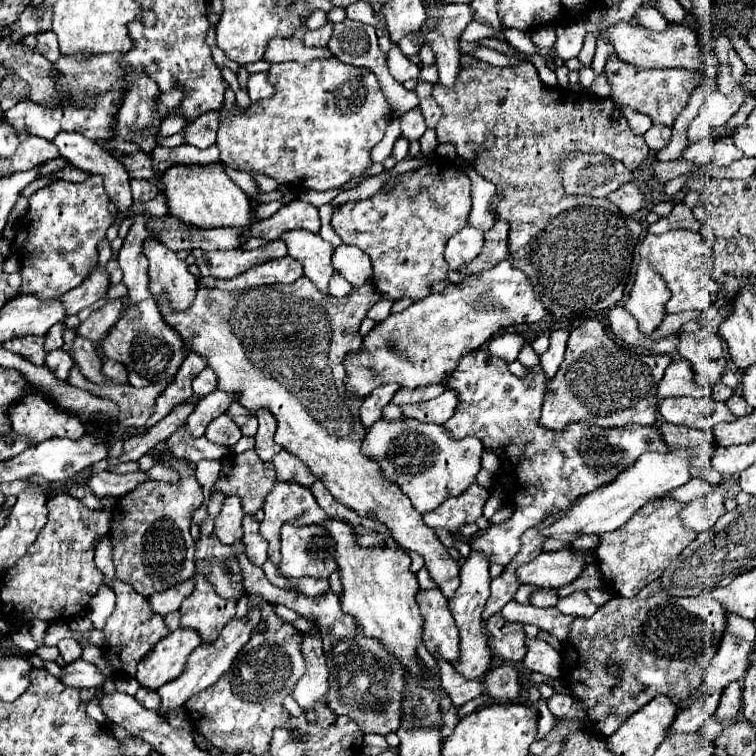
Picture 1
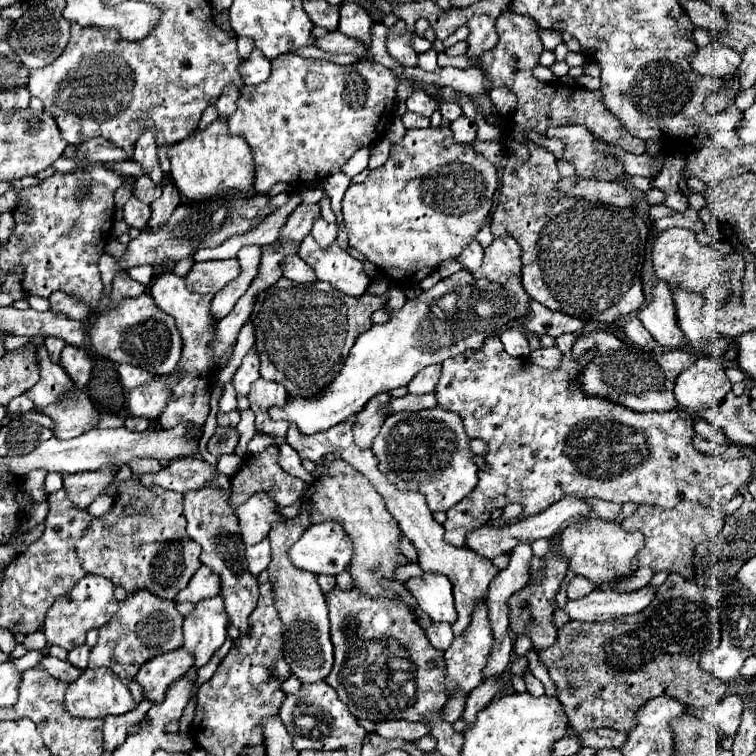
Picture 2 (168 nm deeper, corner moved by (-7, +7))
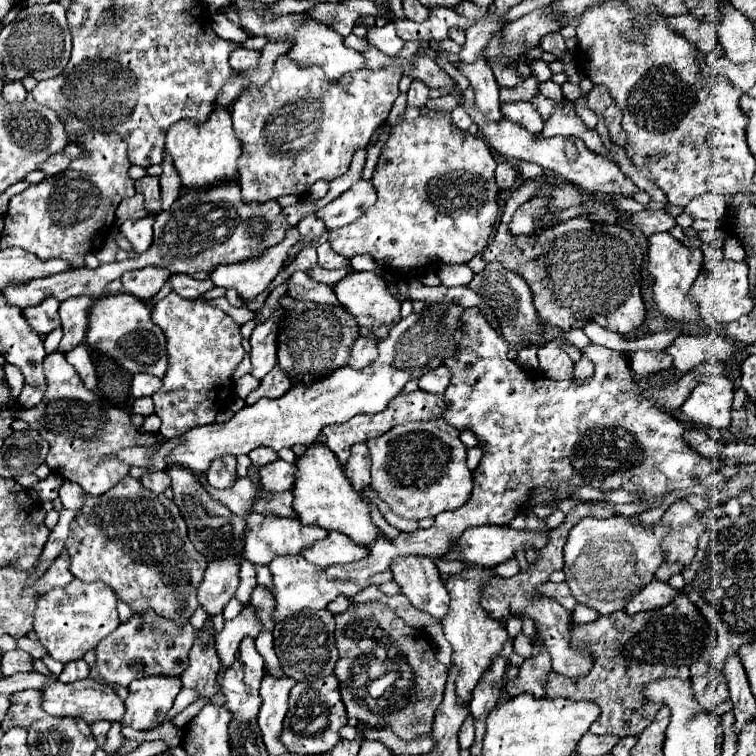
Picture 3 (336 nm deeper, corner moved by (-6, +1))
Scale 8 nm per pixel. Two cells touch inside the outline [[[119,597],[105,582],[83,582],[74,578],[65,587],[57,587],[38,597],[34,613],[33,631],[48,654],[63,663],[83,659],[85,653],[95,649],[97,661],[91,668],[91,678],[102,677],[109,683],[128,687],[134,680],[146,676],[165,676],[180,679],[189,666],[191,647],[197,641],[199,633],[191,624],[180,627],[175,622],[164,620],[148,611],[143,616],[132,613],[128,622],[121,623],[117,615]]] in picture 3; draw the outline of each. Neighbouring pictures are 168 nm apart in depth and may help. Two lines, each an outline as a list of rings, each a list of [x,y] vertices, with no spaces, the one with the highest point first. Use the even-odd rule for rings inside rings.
[[[74,578],[65,587],[57,587],[38,597],[33,631],[48,654],[63,663],[83,659],[99,642],[120,626],[117,615],[119,597],[105,582],[83,582]]]
[[[148,611],[143,616],[132,613],[128,622],[121,623],[95,649],[97,661],[91,668],[91,678],[102,677],[109,683],[128,687],[134,680],[146,676],[165,676],[180,679],[189,666],[191,647],[199,633],[191,624],[180,627]]]

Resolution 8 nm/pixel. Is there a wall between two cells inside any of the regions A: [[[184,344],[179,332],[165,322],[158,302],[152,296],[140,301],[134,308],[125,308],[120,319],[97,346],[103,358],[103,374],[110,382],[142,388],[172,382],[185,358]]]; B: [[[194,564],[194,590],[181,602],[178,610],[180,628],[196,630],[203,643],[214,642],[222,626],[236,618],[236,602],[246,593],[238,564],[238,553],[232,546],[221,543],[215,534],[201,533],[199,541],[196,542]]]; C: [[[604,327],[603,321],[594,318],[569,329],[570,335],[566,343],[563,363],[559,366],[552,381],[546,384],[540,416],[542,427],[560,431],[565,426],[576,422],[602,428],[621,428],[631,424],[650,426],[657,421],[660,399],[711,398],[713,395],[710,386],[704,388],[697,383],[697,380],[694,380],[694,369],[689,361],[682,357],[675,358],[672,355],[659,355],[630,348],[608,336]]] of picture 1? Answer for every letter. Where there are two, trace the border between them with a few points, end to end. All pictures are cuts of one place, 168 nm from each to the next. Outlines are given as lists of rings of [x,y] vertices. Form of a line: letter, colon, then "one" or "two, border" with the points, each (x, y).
A: two, border (103, 360), (108, 358), (120, 362), (127, 372), (129, 383)
B: two, border (196, 574), (201, 573), (221, 597), (235, 602)
C: two, border (675, 358), (666, 367), (658, 383), (657, 395), (660, 398)

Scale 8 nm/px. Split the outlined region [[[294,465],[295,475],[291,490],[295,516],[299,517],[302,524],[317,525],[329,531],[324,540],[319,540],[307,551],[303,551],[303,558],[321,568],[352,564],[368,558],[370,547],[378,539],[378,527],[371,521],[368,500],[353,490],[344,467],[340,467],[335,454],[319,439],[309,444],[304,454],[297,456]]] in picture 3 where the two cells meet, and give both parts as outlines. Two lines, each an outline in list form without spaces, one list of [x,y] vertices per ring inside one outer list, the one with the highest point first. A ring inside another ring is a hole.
[[[319,439],[309,444],[304,454],[297,456],[294,465],[292,505],[295,516],[302,524],[317,525],[329,532],[338,531],[349,536],[356,544],[371,547],[378,539],[378,527],[371,521],[368,500],[353,490],[344,467],[340,467],[335,454],[325,446],[324,441]]]
[[[338,531],[329,532],[324,540],[319,540],[307,551],[303,558],[321,568],[358,562],[370,555],[370,547],[356,544],[349,536]]]

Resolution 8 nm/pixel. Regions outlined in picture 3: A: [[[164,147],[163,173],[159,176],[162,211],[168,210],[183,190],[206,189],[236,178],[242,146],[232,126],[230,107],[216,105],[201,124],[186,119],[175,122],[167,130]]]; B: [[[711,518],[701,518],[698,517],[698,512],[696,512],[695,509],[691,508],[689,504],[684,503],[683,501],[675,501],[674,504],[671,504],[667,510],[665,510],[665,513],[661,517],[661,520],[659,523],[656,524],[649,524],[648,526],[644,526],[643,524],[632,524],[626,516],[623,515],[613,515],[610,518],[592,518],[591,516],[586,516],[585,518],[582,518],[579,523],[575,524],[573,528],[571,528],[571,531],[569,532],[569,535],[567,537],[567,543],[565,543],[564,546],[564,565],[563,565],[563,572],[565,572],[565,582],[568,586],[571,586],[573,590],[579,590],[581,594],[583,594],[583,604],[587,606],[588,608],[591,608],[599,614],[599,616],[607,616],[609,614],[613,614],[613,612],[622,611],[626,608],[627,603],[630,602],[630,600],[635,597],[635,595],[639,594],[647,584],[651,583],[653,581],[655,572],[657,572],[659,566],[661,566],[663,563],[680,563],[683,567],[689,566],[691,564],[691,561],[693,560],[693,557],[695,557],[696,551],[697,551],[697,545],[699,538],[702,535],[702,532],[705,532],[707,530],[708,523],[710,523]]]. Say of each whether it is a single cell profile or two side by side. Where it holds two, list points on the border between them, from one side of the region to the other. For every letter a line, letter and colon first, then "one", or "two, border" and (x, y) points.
A: two, border (166, 151), (171, 157), (172, 164), (178, 173), (183, 189)
B: two, border (659, 522), (664, 523), (669, 528), (660, 542), (660, 547), (664, 551), (666, 561)

